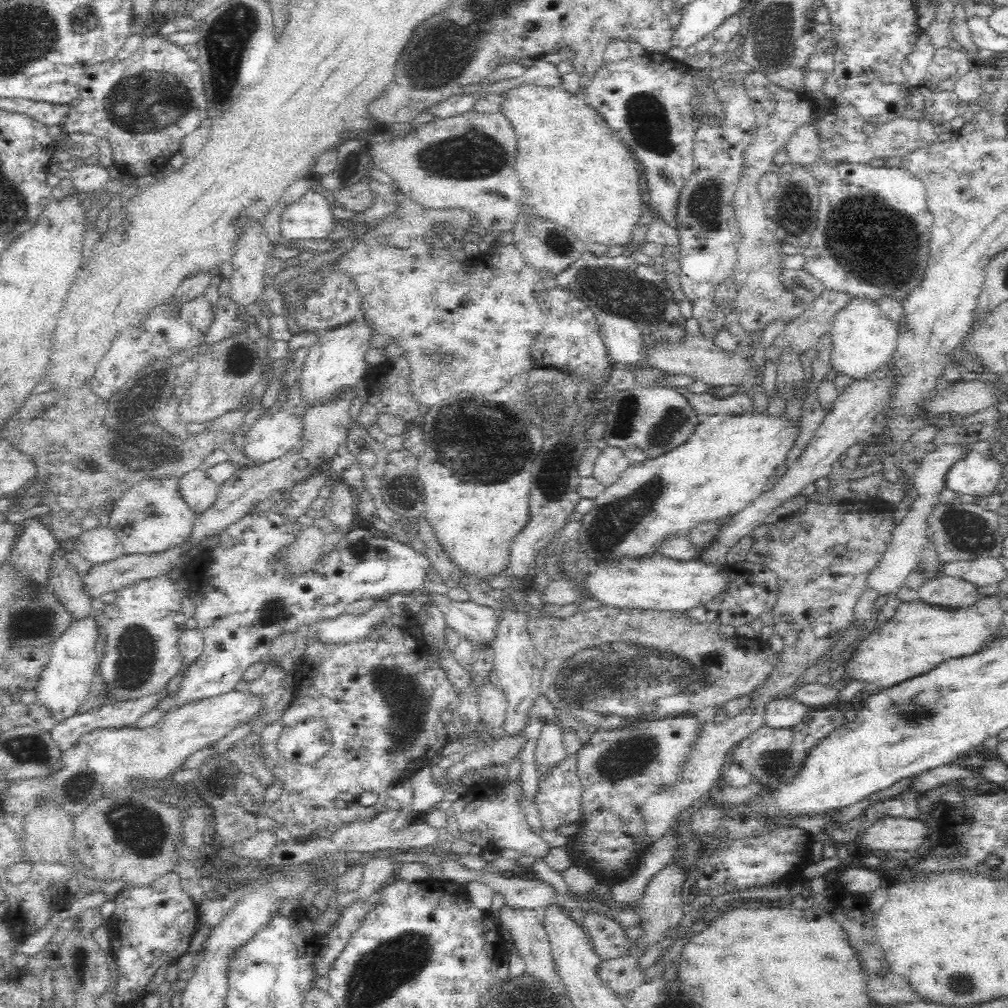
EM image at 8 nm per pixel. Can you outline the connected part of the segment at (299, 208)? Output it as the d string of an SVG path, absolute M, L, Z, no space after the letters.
M309 189L298 200L287 205L280 218L282 238L285 240L294 240L296 238L300 241L322 243L326 236L336 232L335 219L332 216L329 201L330 197Z

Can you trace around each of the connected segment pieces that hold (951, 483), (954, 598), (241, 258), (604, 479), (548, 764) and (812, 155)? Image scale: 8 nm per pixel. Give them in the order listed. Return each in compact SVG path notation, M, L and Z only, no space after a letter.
M968 451L950 467L945 485L962 498L989 496L996 491L1003 467L1003 460L995 456Z
M943 574L913 588L924 603L950 610L963 609L982 598L973 583Z
M250 224L250 228L246 228L246 232L242 234L235 242L235 251L230 260L233 270L231 278L227 280L229 285L228 296L240 307L240 310L245 306L254 304L260 298L265 287L265 269L266 260L273 252L270 239L266 236L265 230L257 224Z
M600 445L600 452L596 458L592 476L606 488L614 484L631 464L632 462L619 448Z
M556 724L541 726L535 750L535 768L539 781L544 780L560 761L571 758L562 746L564 730Z
M802 126L786 144L788 161L786 166L808 167L819 157L819 139L814 126Z

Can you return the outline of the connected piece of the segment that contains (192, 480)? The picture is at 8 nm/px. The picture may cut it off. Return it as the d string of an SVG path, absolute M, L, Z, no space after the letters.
M196 469L181 475L179 491L186 504L197 515L208 510L214 502L220 485L206 477L204 471Z

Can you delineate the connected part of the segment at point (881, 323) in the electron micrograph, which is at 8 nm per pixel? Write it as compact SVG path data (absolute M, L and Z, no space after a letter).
M852 299L834 317L831 330L827 336L827 345L831 355L832 373L846 374L855 380L866 374L888 368L899 337L898 322L890 320L872 300Z

